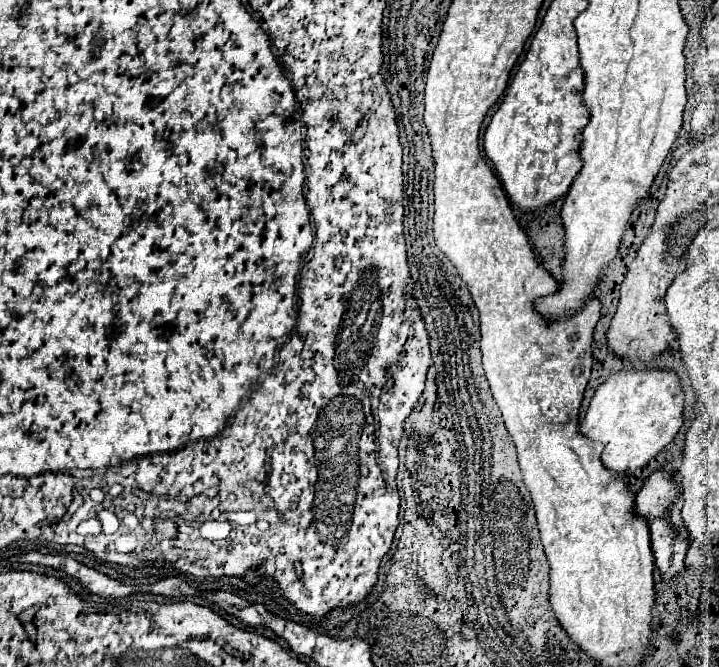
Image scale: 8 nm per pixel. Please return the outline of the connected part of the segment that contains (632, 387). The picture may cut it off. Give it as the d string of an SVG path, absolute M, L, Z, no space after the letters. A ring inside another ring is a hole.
M631 368L621 370L609 376L605 384L595 390L595 396L587 408L583 422L579 424L579 432L595 442L603 442L601 462L607 470L617 476L629 476L635 470L643 468L651 458L655 458L679 432L683 424L683 388L675 372L667 370L653 370L653 368Z

